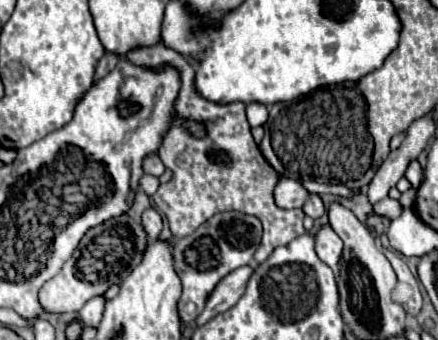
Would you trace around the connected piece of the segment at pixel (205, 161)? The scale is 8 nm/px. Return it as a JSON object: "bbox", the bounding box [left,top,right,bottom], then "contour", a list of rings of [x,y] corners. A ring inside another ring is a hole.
{"bbox":[128,40,306,264],"contour":[[[162,40],[154,46],[132,48],[128,52],[128,60],[150,68],[158,68],[160,64],[170,62],[172,66],[178,66],[182,74],[182,90],[176,102],[178,118],[172,122],[172,128],[168,130],[158,150],[158,156],[162,158],[164,166],[174,172],[174,178],[168,184],[160,184],[158,192],[152,196],[160,214],[166,216],[174,238],[184,238],[186,234],[192,234],[202,222],[206,222],[206,218],[214,216],[216,212],[238,210],[244,214],[252,214],[262,220],[264,226],[264,250],[256,250],[254,254],[254,260],[262,264],[274,248],[284,246],[306,232],[302,226],[302,210],[282,210],[274,204],[272,190],[280,174],[266,162],[260,148],[256,146],[250,124],[244,116],[246,106],[242,102],[216,104],[202,98],[194,86],[194,66],[176,50],[166,48]],[[182,118],[206,122],[208,134],[204,138],[190,138],[190,134],[186,134],[186,130],[182,130],[180,126]]]}

